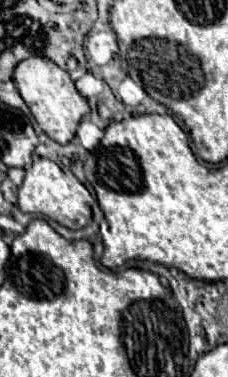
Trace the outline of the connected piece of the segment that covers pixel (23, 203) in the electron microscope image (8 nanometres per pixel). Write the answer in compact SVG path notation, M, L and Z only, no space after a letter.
M35 157L19 189L17 205L25 213L41 213L67 229L81 229L85 227L85 223L91 221L91 205L87 203L87 197L89 197L87 193L89 191L77 181L77 177L73 175L69 177L67 173L63 173L57 163L53 163L51 159Z

